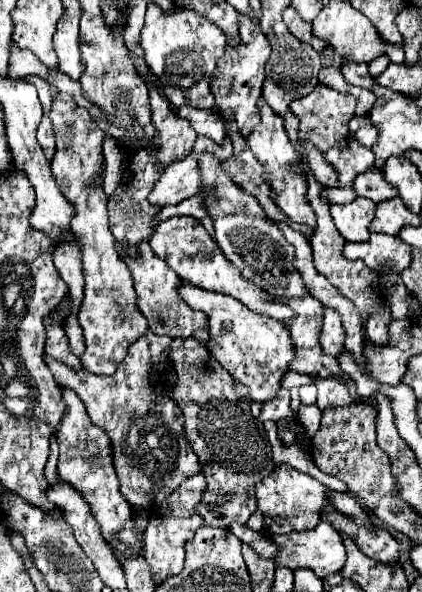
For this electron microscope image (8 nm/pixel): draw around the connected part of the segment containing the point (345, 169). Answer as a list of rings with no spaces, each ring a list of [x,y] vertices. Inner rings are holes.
[[[348,139],[342,145],[336,145],[334,149],[326,151],[324,157],[336,169],[338,183],[340,183],[340,187],[324,189],[324,197],[328,199],[330,204],[352,202],[354,197],[357,197],[353,189],[354,177],[358,173],[364,173],[364,171],[374,167],[374,153],[372,153],[372,149],[364,147],[356,139]],[[334,199],[338,199],[338,202],[333,203]]]

